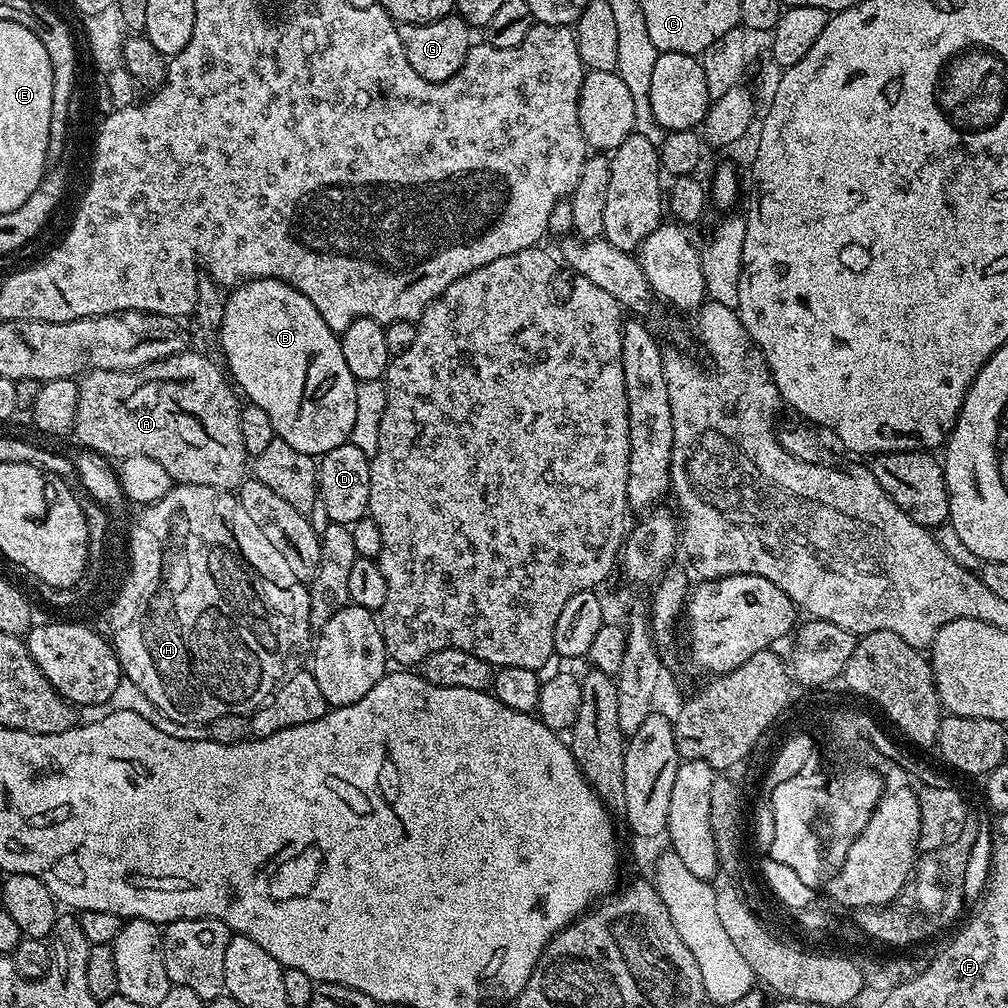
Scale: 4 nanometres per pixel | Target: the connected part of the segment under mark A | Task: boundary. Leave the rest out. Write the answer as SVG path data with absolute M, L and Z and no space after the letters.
M187 350L132 371L85 371L78 380L78 414L74 429L79 447L116 462L134 455L152 458L176 484L235 489L245 479L244 468L246 472L250 457L242 446L242 430L238 430L242 404L236 401L237 389L217 364L200 352Z

